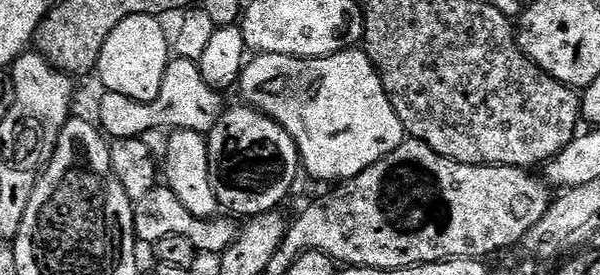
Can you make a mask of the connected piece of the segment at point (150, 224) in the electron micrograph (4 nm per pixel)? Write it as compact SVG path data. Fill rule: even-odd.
M156 185L142 199L136 200L133 205L133 234L137 236L142 244L152 245L159 242L163 237L187 237L187 241L191 241L191 245L195 245L195 249L199 253L205 251L217 251L223 253L229 246L233 244L233 240L238 238L238 224L233 224L232 218L221 219L222 217L210 217L208 219L200 219L195 213L191 213L183 205L183 201L179 201L179 197L175 197L173 190L168 185Z

